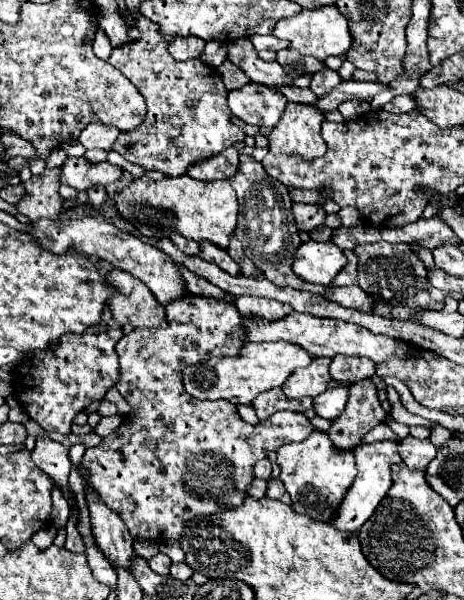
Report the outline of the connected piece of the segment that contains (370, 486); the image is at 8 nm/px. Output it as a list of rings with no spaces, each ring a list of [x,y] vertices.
[[[396,439],[364,443],[364,445],[354,449],[354,457],[356,457],[358,475],[356,475],[348,495],[344,497],[344,503],[340,505],[336,517],[332,519],[332,525],[340,531],[354,531],[370,519],[370,515],[374,513],[378,503],[386,497],[388,489],[392,487],[392,465],[402,465],[404,463],[400,453],[398,453],[398,441]]]

